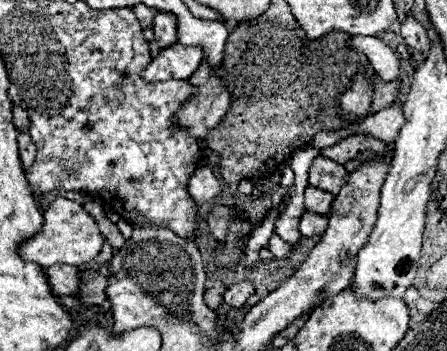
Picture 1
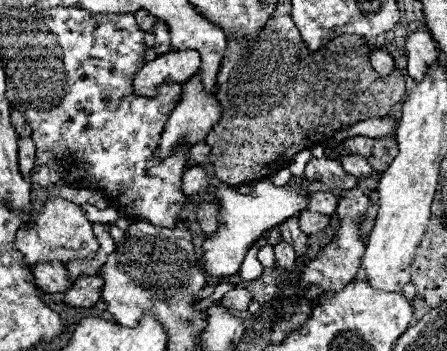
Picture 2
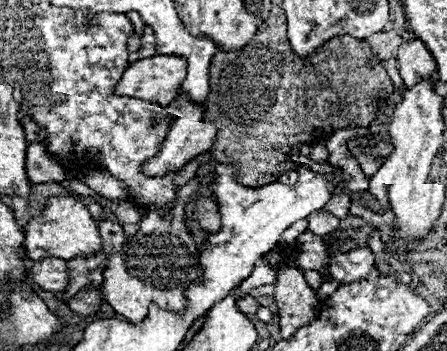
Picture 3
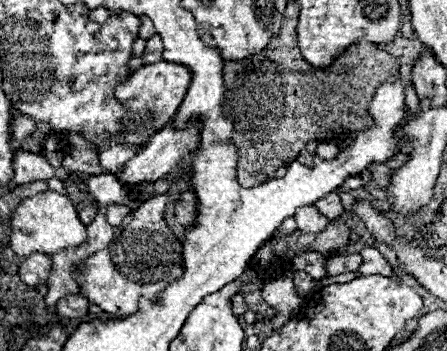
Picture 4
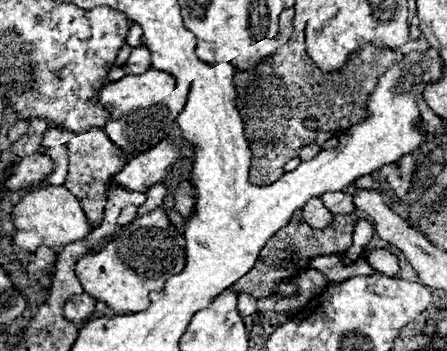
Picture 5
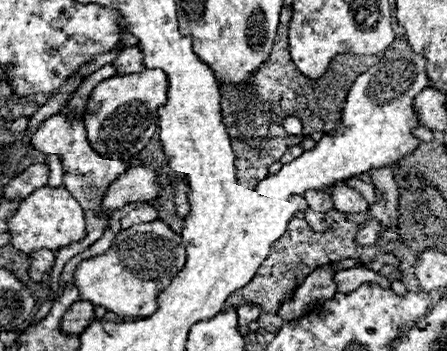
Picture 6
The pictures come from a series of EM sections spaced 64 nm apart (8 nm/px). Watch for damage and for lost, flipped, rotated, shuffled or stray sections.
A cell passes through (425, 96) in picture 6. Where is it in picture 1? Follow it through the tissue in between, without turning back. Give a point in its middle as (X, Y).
(412, 30)

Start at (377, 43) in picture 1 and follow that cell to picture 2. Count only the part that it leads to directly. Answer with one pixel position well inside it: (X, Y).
(384, 64)

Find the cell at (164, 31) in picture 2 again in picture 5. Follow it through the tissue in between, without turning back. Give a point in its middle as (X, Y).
(140, 60)

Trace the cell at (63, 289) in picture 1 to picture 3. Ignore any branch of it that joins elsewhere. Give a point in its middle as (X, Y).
(52, 276)

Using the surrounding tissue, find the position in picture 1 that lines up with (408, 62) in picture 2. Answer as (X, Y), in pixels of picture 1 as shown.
(408, 62)

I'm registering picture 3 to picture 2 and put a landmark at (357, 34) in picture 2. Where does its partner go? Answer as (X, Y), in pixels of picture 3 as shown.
(347, 32)

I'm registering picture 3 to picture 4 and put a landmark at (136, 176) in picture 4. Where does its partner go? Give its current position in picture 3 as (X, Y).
(146, 178)

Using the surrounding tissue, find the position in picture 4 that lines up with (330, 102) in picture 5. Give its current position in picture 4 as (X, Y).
(322, 106)

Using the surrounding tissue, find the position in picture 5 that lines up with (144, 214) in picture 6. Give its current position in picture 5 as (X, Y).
(142, 209)

